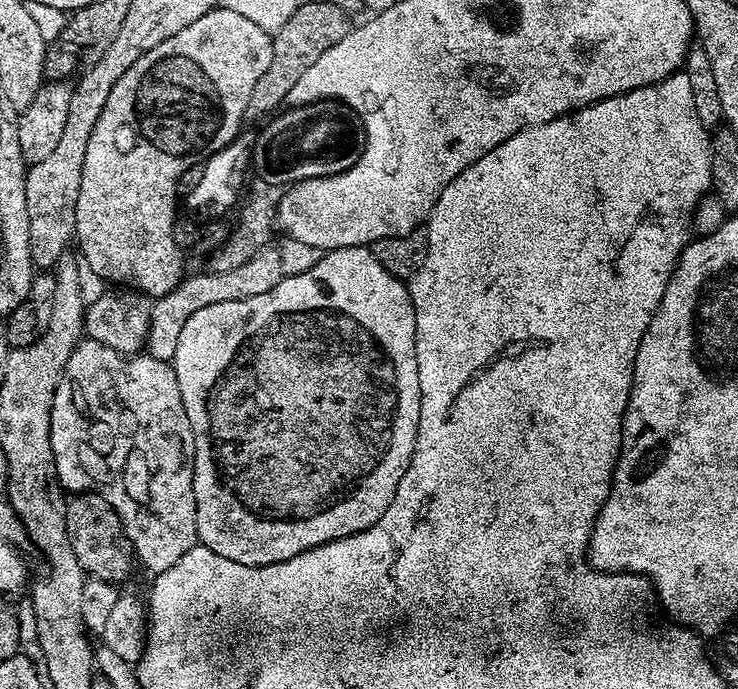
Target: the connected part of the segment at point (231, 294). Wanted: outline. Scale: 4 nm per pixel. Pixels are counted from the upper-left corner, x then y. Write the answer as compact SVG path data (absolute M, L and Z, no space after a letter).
M276 246L257 247L251 254L245 255L242 266L234 266L234 270L201 270L197 276L191 276L181 280L174 291L160 296L151 305L146 348L154 358L171 361L176 354L178 338L182 338L182 326L186 326L186 318L190 318L190 314L206 306L214 306L214 302L234 302L242 298L254 298L254 294L266 294L266 290L278 286L278 282L285 277L284 263L280 257L279 247Z

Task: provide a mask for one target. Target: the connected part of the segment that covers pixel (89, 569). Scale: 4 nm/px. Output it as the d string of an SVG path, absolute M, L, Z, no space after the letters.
M94 490L69 495L66 500L66 530L74 550L74 558L78 558L85 573L109 582L127 578L128 567L134 564L134 556L126 547L120 516L110 506L110 502L106 502L106 498L102 498Z

